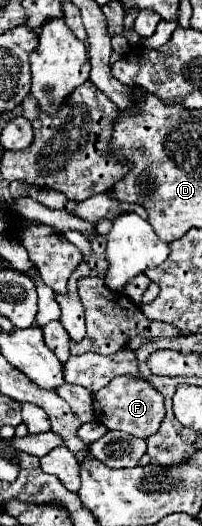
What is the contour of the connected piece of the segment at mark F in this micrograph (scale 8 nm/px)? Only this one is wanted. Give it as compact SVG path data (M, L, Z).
M117 377L107 387L93 393L93 409L95 409L97 421L103 423L107 429L125 431L125 433L131 433L141 439L155 435L165 417L161 393L157 389L153 389L147 381L129 379L129 377Z

